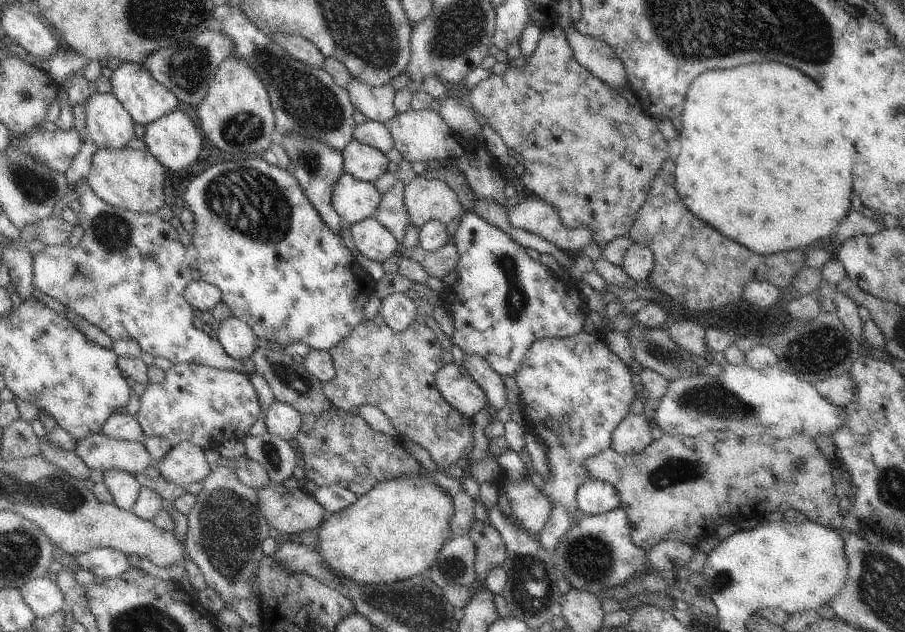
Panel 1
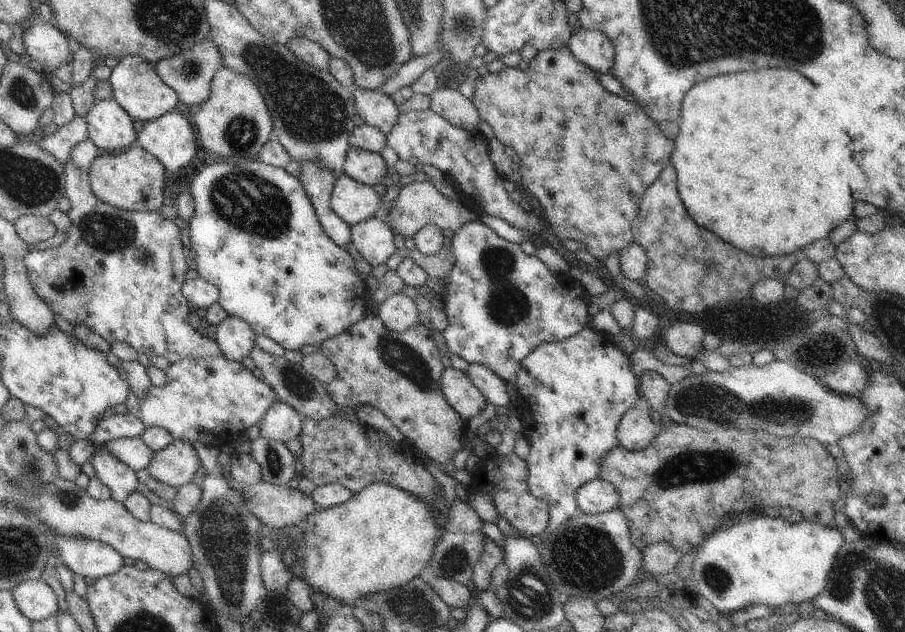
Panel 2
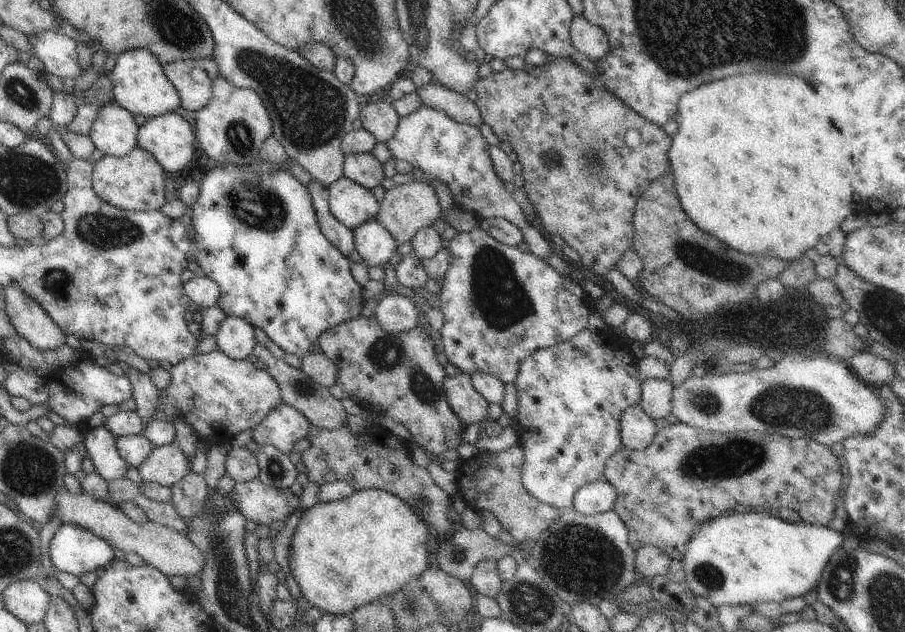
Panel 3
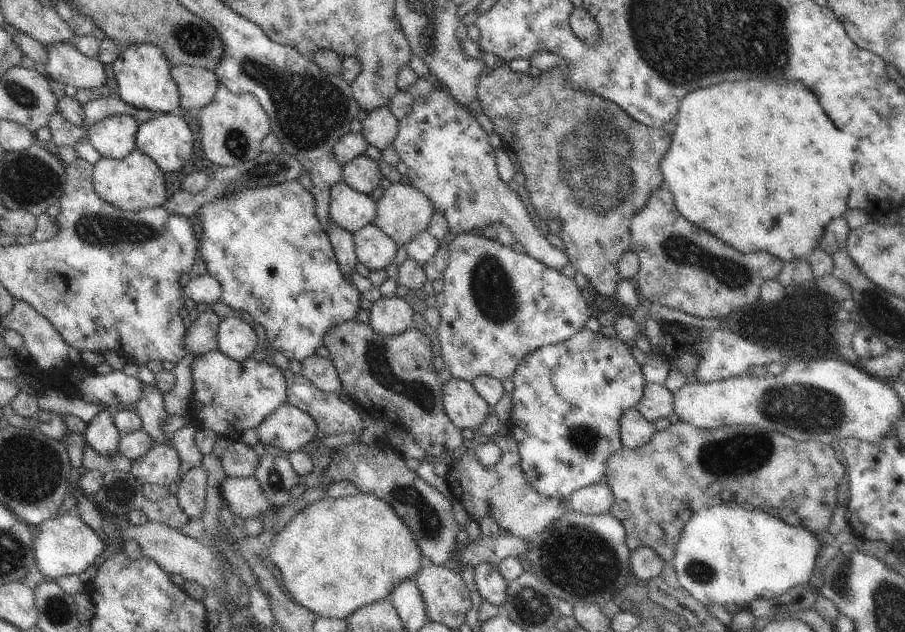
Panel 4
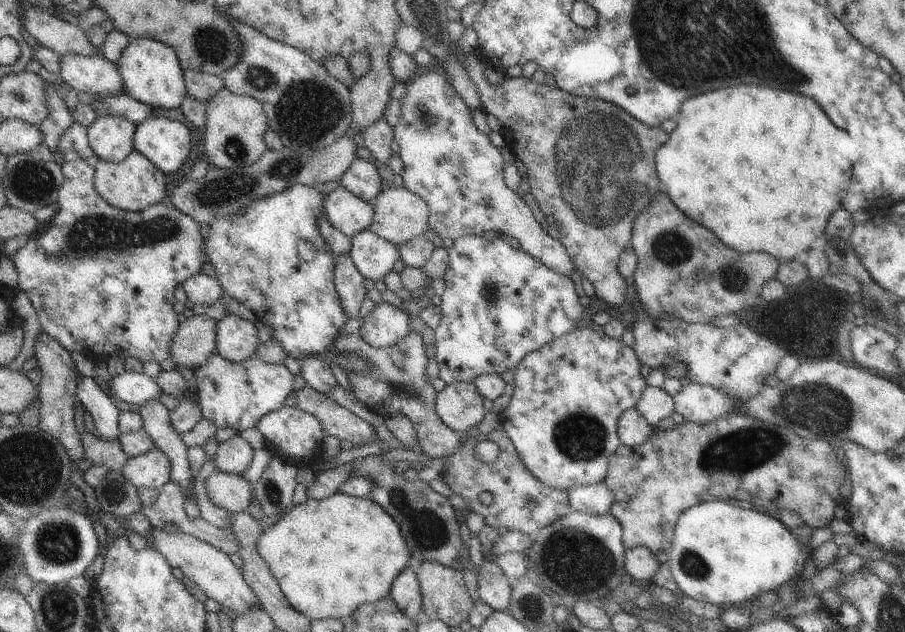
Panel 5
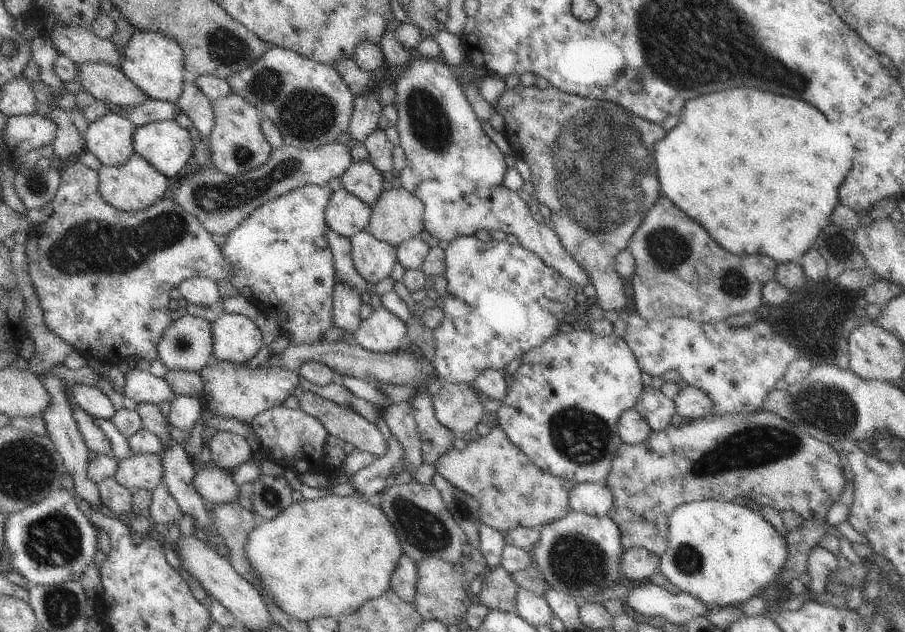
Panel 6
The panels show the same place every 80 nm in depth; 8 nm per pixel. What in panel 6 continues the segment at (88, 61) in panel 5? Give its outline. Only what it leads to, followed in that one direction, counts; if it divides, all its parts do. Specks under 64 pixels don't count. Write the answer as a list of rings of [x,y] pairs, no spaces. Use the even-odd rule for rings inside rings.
[[[85,62],[77,64],[77,81],[96,100],[119,106],[128,106],[146,98],[126,75],[111,64],[105,62]]]

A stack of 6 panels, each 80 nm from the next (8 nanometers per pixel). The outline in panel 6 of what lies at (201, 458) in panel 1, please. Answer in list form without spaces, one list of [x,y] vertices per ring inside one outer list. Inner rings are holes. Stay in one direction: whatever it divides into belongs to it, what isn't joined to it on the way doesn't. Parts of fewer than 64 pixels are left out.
[[[146,453],[118,461],[115,477],[127,489],[152,491],[161,484],[164,465],[160,455]]]

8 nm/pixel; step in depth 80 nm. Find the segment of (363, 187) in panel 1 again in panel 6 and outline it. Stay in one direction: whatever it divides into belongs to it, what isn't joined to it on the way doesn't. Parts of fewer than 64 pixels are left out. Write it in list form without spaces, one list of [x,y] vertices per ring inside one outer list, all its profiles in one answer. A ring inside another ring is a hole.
[[[345,188],[332,192],[325,208],[328,229],[351,239],[368,226],[373,208]]]

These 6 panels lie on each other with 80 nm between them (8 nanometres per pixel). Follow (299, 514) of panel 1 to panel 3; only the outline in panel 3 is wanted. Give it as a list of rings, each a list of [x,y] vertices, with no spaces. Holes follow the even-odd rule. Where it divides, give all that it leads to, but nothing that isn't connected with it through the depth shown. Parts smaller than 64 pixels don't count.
[[[258,477],[236,483],[230,492],[240,513],[248,520],[269,526],[274,520],[288,520],[300,506],[301,495],[294,495],[290,487],[276,488],[264,484]]]

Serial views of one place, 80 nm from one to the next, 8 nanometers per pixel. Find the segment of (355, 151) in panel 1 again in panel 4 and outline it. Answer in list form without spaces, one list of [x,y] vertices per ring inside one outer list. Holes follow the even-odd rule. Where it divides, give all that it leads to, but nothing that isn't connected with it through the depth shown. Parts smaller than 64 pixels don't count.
[[[366,155],[350,160],[342,170],[343,181],[360,194],[371,195],[378,185],[384,183],[378,162]]]

